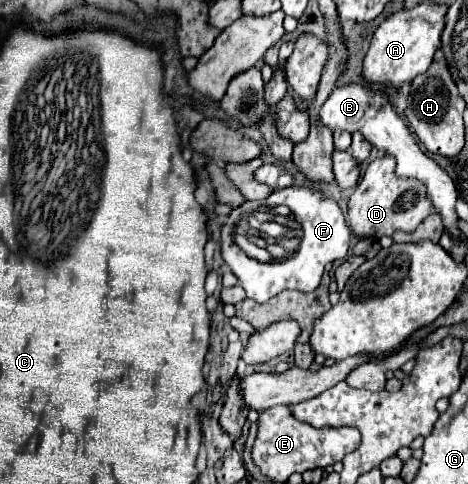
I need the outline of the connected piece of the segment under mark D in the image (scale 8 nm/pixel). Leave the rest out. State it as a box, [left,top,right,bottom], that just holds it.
[348,155,432,239]

